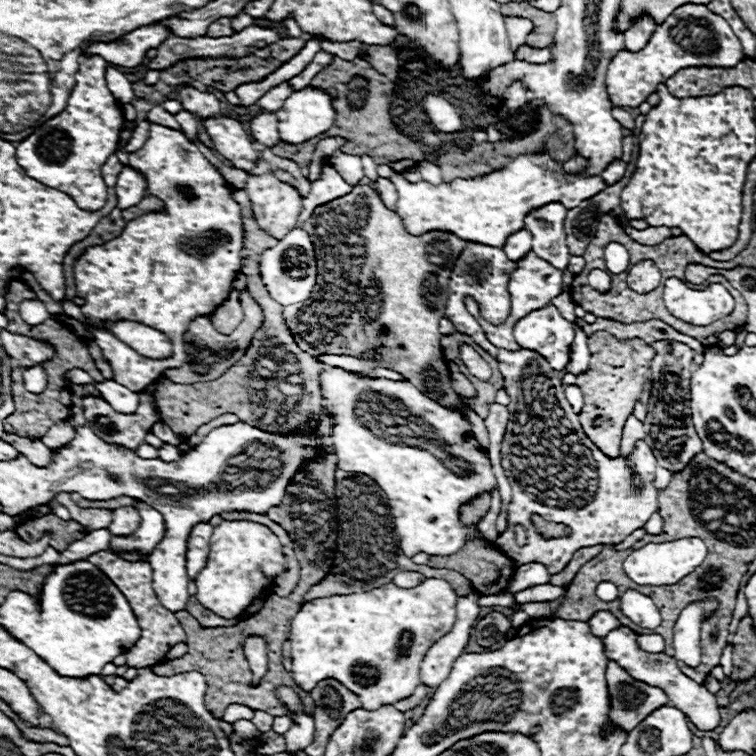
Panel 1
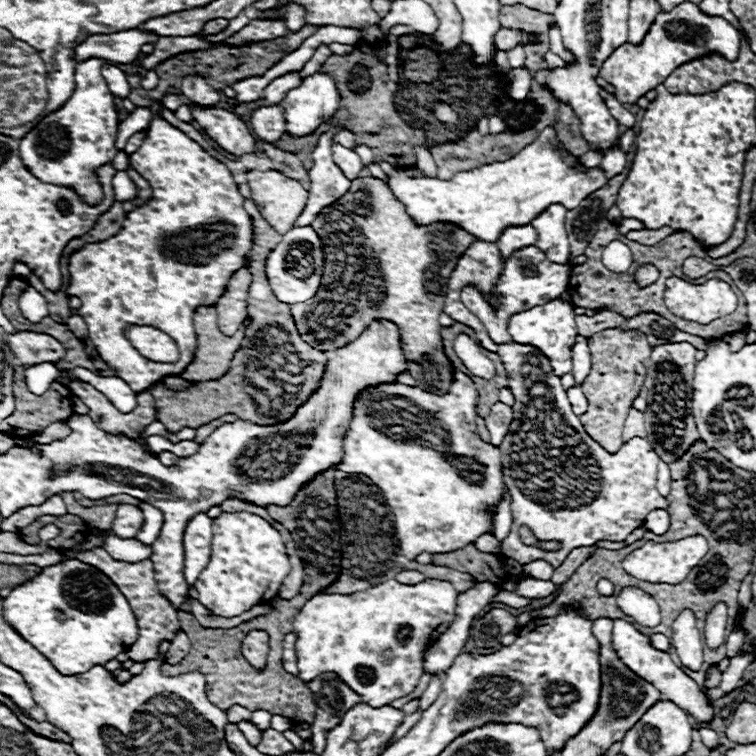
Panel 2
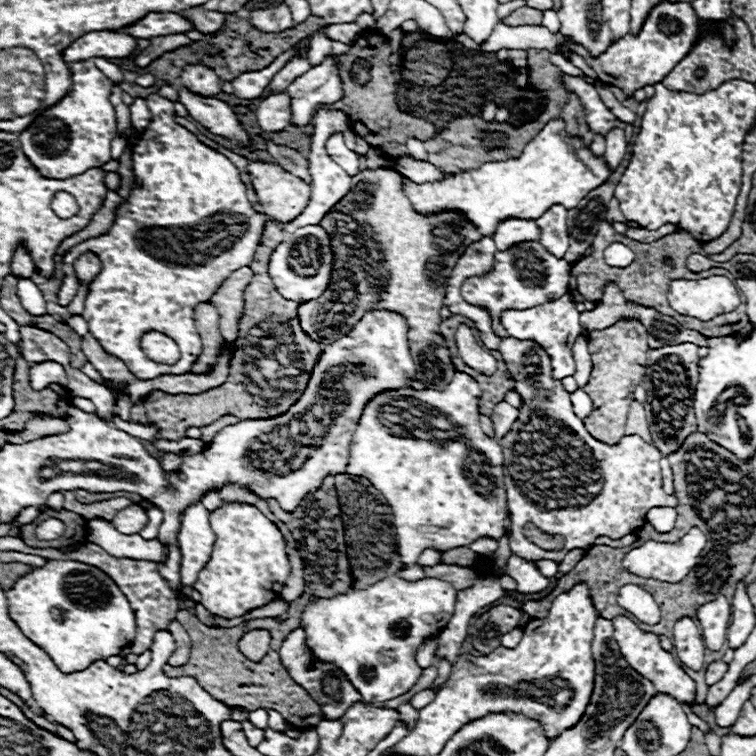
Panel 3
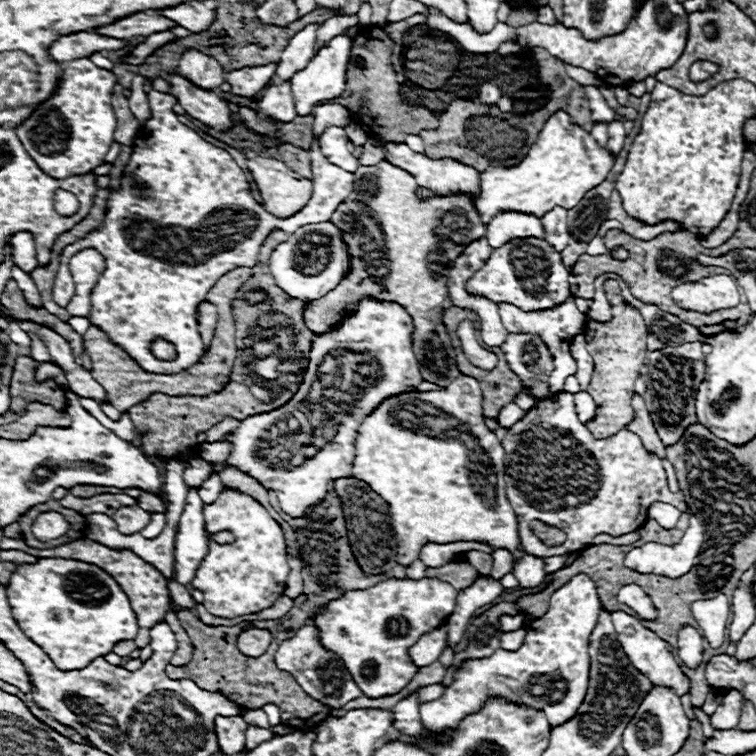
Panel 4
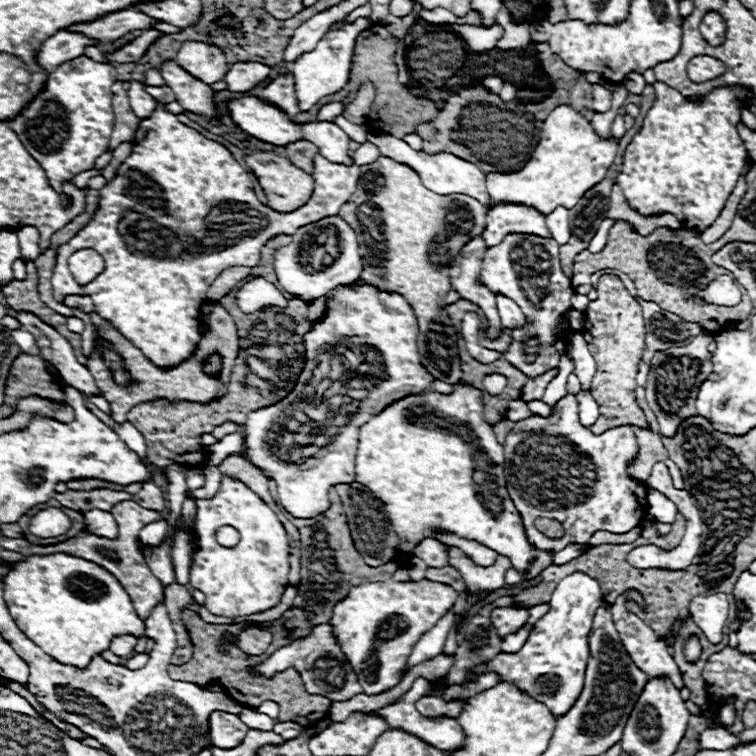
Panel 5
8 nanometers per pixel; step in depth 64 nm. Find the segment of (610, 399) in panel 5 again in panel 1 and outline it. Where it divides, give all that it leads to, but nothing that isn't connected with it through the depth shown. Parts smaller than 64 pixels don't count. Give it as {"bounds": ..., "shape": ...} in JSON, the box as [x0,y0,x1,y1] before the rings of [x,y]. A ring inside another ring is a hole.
{"bounds":[576,332,656,458],"shape":[[[594,332],[588,336],[588,348],[590,348],[590,364],[586,372],[576,376],[576,384],[584,392],[584,406],[578,414],[582,430],[588,434],[588,438],[608,456],[616,458],[620,450],[620,438],[624,424],[628,416],[634,412],[636,402],[640,400],[646,374],[650,374],[650,362],[656,356],[656,352],[640,340],[632,342],[616,342],[610,334]]]}

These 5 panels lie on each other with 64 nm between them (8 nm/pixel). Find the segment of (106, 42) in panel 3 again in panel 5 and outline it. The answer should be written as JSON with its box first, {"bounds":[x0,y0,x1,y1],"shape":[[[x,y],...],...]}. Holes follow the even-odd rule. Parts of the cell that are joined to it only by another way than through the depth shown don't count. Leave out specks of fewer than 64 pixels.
{"bounds":[38,30,100,70],"shape":[[[62,30],[62,32],[54,34],[52,38],[48,38],[46,42],[42,42],[38,62],[46,70],[54,70],[56,66],[60,66],[64,62],[82,56],[86,46],[98,46],[98,44],[100,44],[100,40],[88,38],[88,36],[80,34],[80,32],[74,34],[74,32]]]}

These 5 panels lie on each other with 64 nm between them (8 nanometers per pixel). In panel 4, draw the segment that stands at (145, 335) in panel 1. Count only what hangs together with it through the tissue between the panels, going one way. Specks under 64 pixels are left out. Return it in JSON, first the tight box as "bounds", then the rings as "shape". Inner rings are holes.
{"bounds":[150,338,176,360],"shape":[[[156,338],[150,346],[152,354],[158,358],[158,360],[174,360],[176,358],[176,350],[174,350],[174,344],[168,342],[168,340],[162,340],[162,338]]]}

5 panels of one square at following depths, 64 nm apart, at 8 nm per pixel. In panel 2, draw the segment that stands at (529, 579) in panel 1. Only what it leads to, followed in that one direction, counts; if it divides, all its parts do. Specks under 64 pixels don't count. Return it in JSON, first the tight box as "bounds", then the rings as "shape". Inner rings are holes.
{"bounds":[522,560,554,580],"shape":[[[534,560],[534,562],[526,564],[522,572],[524,572],[524,576],[532,576],[532,578],[538,578],[538,580],[550,580],[554,570],[552,570],[552,566],[548,562]]]}

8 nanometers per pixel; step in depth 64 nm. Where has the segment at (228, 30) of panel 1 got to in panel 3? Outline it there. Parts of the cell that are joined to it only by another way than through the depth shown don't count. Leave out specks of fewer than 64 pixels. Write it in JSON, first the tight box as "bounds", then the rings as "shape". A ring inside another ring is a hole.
{"bounds":[190,6,224,32],"shape":[[[202,6],[190,10],[192,20],[196,22],[196,30],[200,32],[218,32],[224,26],[224,16],[212,10],[204,10]]]}

